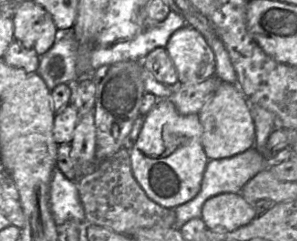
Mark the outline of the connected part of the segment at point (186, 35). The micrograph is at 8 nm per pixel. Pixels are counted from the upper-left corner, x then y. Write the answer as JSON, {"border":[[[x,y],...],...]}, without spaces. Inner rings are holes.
{"border":[[[185,25],[168,40],[167,52],[177,70],[178,83],[195,84],[216,73],[215,55],[196,29]]]}

